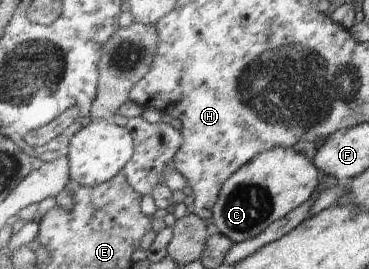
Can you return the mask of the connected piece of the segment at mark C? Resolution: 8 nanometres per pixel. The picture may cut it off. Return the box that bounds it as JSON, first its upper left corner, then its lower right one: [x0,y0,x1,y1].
[212,147,321,243]

